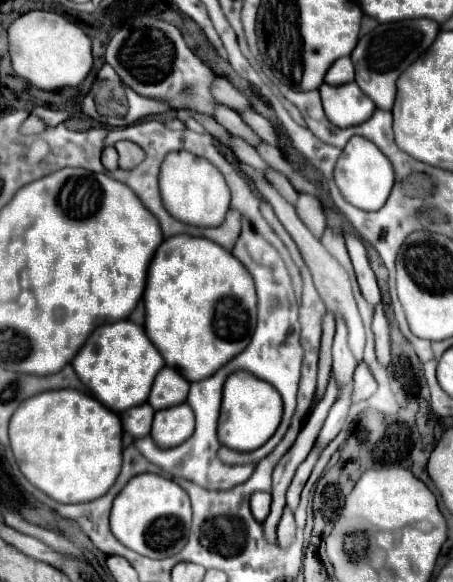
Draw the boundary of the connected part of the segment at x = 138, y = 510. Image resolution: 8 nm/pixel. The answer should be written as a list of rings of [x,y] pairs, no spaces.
[[[155,473],[135,475],[123,491],[115,497],[111,509],[111,531],[129,549],[151,559],[165,559],[177,555],[191,529],[191,503],[189,495],[171,479]]]

